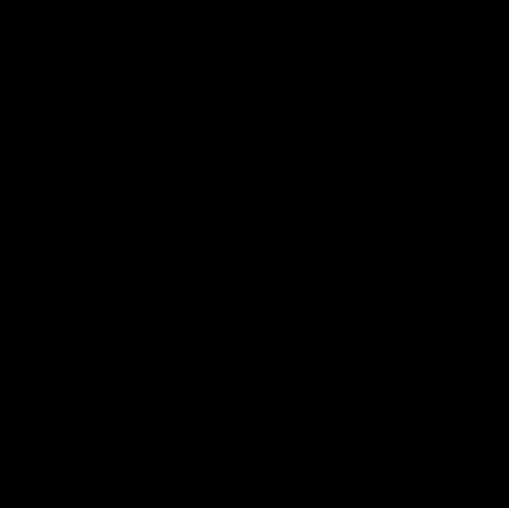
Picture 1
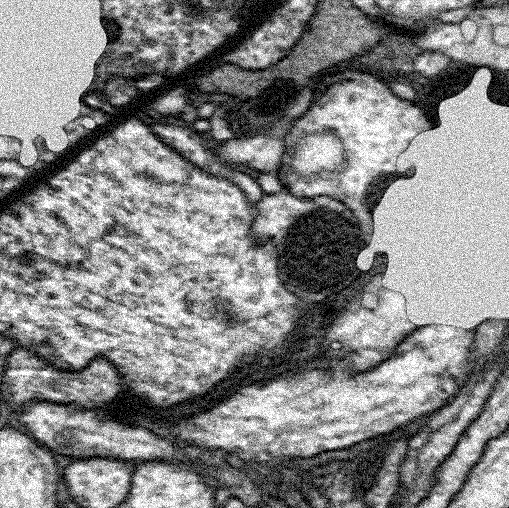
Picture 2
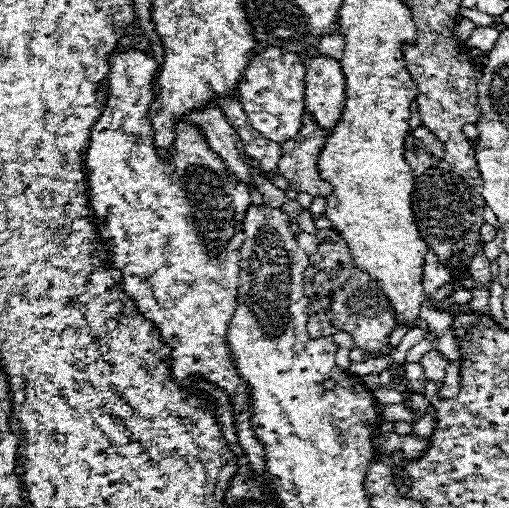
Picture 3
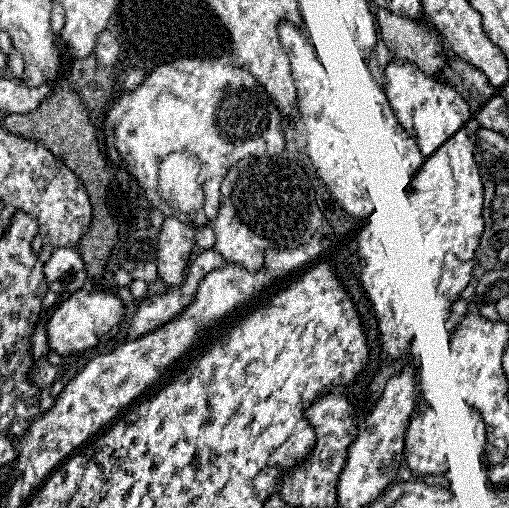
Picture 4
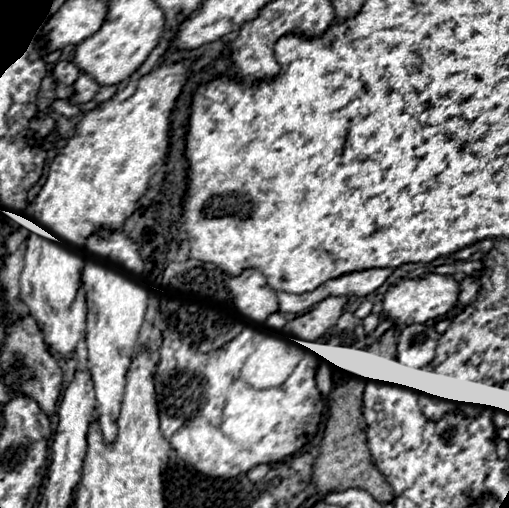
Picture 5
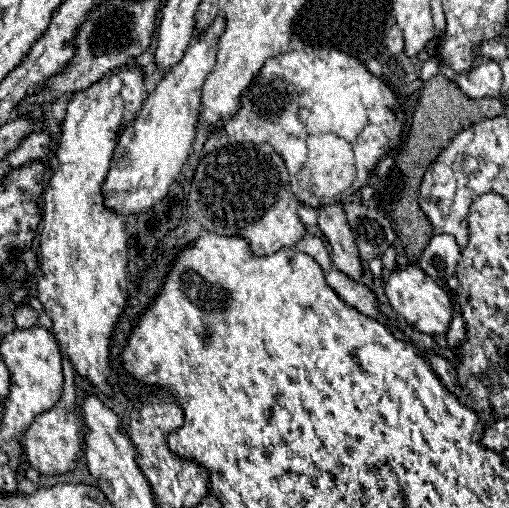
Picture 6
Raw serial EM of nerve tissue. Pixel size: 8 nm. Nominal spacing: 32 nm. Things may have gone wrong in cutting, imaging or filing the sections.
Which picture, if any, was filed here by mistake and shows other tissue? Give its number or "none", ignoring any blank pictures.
3

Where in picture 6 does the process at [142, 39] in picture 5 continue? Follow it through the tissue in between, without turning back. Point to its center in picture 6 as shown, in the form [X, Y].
[33, 355]

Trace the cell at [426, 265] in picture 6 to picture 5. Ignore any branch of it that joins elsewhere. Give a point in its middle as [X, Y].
[418, 341]

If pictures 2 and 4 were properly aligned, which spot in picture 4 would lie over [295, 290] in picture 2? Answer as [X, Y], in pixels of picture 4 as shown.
[308, 232]

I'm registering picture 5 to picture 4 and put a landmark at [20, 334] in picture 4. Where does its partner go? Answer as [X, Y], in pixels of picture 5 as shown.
[484, 307]

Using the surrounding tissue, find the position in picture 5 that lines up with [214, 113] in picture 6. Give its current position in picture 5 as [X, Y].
[146, 352]

